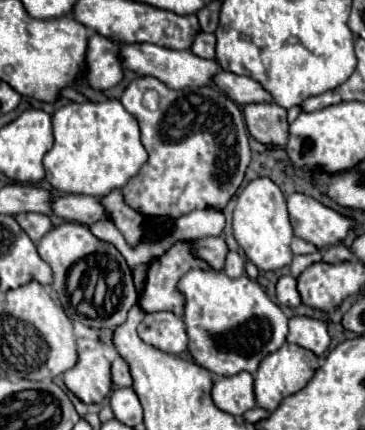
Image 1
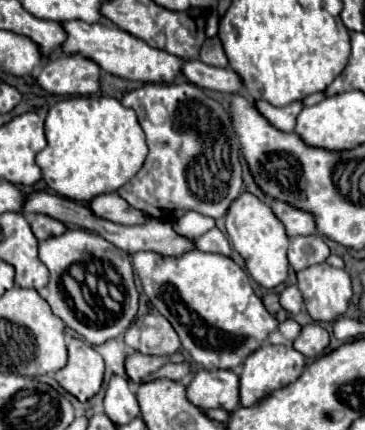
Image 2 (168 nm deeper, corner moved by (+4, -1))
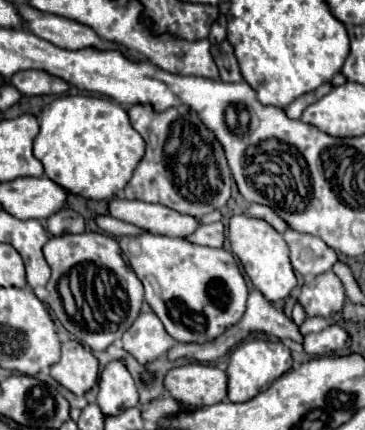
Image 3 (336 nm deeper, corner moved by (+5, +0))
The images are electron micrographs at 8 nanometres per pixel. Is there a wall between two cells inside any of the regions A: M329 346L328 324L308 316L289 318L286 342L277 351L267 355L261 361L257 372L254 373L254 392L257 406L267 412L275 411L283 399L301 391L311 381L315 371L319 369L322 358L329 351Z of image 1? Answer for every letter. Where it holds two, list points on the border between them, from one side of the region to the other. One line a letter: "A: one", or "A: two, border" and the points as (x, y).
A: two, border (286, 342), (294, 342), (312, 350), (321, 358)

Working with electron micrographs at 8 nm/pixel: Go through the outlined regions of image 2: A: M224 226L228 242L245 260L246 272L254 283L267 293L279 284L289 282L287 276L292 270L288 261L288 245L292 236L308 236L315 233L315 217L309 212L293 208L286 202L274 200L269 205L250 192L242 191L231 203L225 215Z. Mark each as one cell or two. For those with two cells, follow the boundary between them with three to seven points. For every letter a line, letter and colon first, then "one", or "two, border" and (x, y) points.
A: two, border (269, 205), (276, 219), (290, 236)

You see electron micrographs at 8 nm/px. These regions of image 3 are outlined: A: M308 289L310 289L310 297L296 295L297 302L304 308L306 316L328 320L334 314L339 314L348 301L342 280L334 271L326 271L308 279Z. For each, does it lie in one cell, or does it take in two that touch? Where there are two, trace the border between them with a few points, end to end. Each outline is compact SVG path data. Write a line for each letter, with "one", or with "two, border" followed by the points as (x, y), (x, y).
A: one

